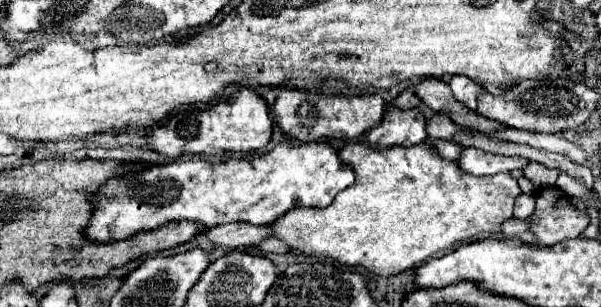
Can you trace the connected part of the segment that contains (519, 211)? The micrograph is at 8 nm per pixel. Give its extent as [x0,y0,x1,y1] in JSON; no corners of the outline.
[514,193,536,219]

